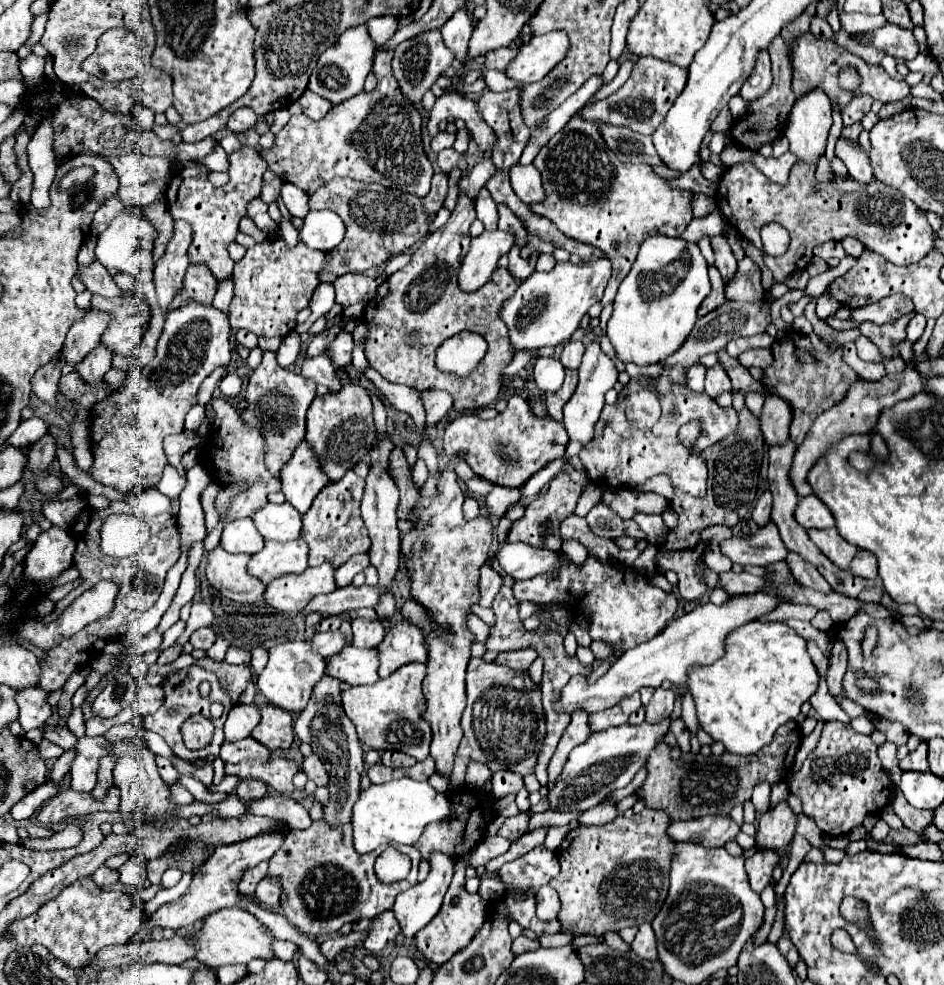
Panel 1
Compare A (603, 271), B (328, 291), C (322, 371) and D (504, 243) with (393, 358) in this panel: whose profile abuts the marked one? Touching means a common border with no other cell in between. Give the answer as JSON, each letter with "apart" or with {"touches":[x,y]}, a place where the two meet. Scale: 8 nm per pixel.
{"A":{"touches":[504,319]},"B":"apart","C":"apart","D":{"touches":[460,269]}}

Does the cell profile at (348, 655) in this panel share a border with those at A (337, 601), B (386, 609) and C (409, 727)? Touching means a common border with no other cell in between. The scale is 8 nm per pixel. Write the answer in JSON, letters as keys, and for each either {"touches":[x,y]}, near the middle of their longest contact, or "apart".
{"A":"apart","B":"apart","C":{"touches":[363,684]}}

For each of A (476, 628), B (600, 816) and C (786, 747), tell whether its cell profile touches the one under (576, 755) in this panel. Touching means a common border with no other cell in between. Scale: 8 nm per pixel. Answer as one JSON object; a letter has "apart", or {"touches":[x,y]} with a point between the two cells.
{"A":"apart","B":{"touches":[593,806]},"C":{"touches":[650,753]}}

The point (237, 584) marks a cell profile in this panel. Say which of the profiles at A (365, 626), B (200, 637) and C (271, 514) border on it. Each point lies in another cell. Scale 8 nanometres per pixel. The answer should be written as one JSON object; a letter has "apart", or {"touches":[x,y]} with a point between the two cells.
{"A":"apart","B":"apart","C":"apart"}

